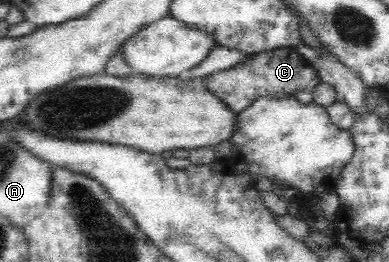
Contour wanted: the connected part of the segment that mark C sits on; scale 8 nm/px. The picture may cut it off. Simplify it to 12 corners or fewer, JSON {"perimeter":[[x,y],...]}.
{"perimeter":[[294,47],[248,55],[203,77],[236,115],[264,95],[315,94]]}

